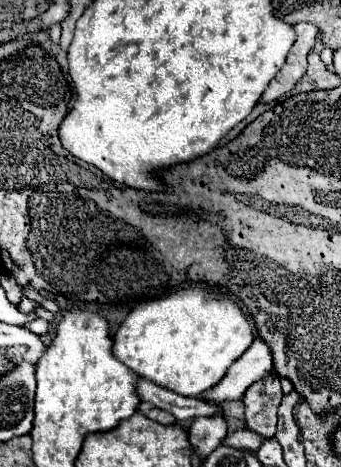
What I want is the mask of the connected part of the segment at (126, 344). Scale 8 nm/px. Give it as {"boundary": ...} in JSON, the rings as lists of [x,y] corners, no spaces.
{"boundary":[[[182,289],[168,297],[134,307],[114,333],[112,353],[138,377],[150,379],[152,383],[178,395],[196,397],[202,391],[212,389],[224,377],[230,363],[234,363],[234,359],[238,359],[252,345],[252,339],[252,325],[234,301],[204,289]]]}

